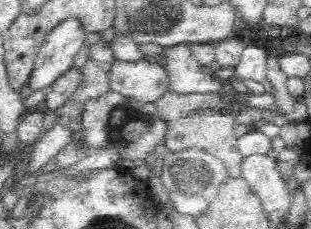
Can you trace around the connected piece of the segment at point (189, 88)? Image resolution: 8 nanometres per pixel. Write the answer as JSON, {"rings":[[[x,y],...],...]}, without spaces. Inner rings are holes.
{"rings":[[[190,45],[166,47],[163,55],[167,61],[165,70],[171,95],[225,94],[229,91],[223,81],[211,78],[202,70],[195,57],[191,56]]]}

